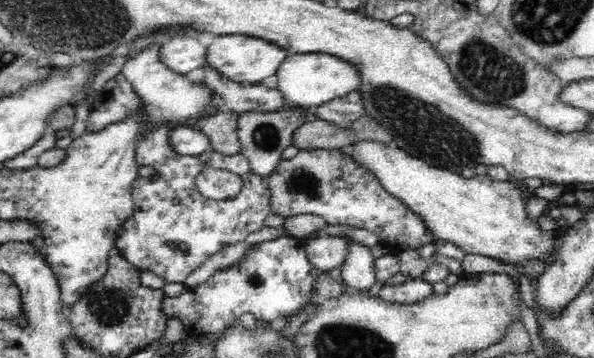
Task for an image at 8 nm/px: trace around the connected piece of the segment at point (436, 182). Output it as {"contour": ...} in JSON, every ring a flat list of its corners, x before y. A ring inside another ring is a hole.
{"contour":[[360,140,348,151,350,155,354,155,356,161,376,173,386,191,422,215,422,219,426,221,426,225,430,227,437,241,456,244,465,254,494,258,508,266,524,266,537,261,548,267,558,260,561,236,558,232,554,232,554,229,542,230,538,219,526,213,526,202,522,201,524,194,512,185,510,180,494,180,488,175,477,173,472,178,464,178,462,175,429,165,426,161,408,154,394,144,385,145,381,142]]}

